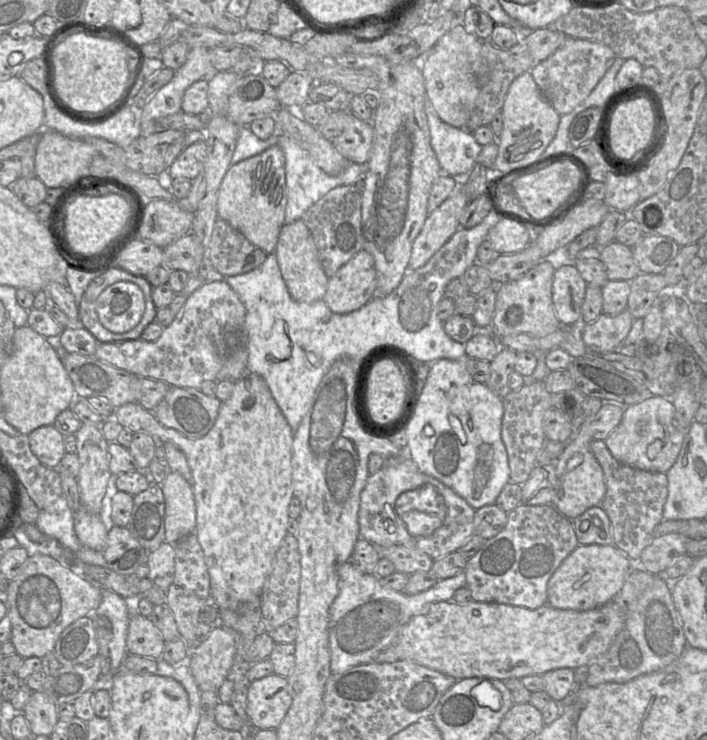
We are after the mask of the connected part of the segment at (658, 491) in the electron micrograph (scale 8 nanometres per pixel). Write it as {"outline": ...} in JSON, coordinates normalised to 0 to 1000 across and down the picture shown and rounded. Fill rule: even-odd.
{"outline":[[[837,595],[835,607],[854,639],[857,664],[850,685],[864,704],[868,736],[893,758],[902,759],[908,745],[924,728],[926,712],[938,704],[945,669],[943,643],[877,626],[866,616],[854,595]]]}

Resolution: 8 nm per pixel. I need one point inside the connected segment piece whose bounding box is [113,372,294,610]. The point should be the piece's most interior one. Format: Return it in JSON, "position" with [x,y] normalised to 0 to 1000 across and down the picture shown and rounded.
{"position":[342,643]}

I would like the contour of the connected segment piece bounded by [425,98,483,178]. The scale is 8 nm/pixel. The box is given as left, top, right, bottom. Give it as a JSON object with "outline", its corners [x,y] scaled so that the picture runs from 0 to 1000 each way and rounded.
{"outline":[[[603,134],[601,151],[608,177],[608,193],[627,234],[656,241],[670,226],[682,203],[668,178],[638,170],[622,161]]]}

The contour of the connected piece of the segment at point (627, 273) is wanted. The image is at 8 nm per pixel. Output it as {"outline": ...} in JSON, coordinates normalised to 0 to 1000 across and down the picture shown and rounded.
{"outline":[[[871,324],[849,334],[850,353],[860,378],[895,378],[905,368],[897,351],[893,334]]]}

